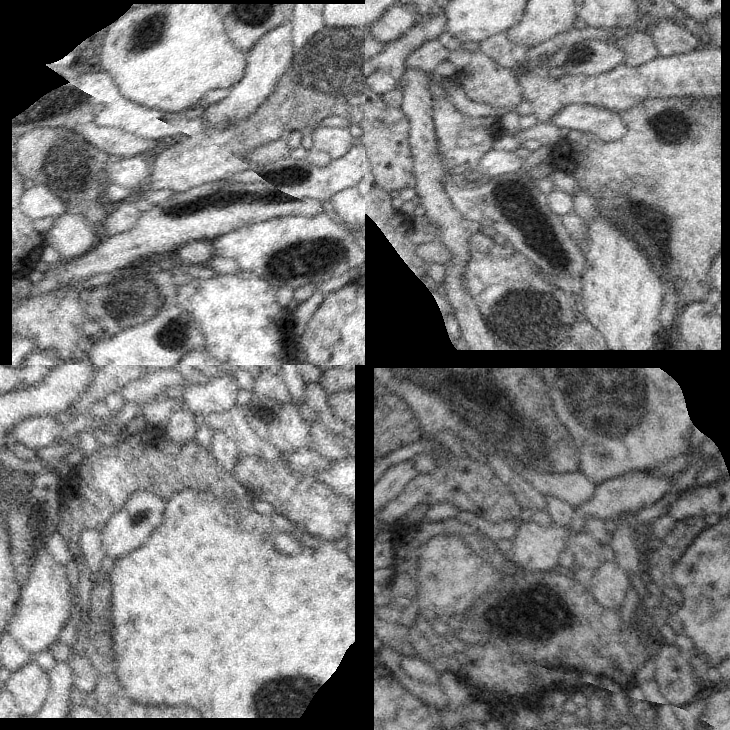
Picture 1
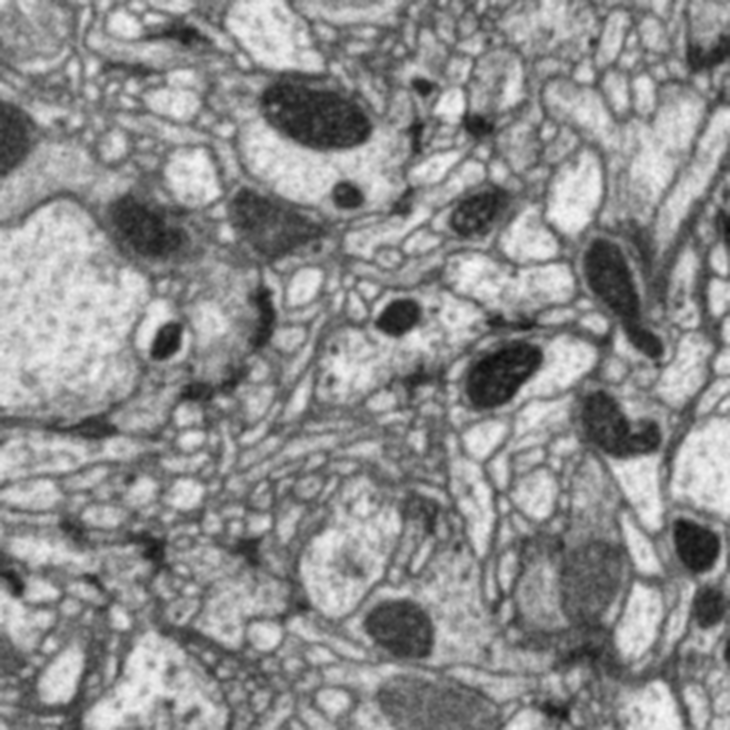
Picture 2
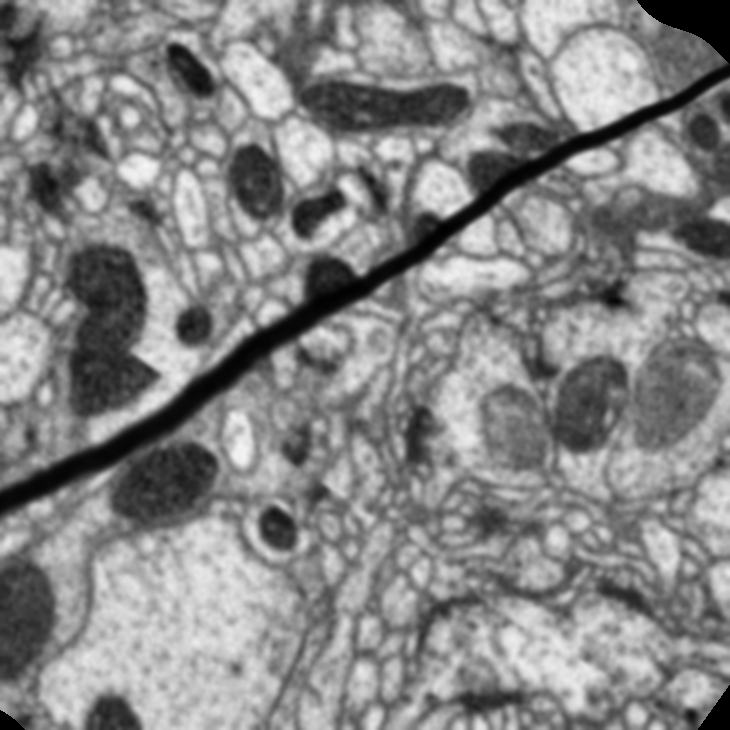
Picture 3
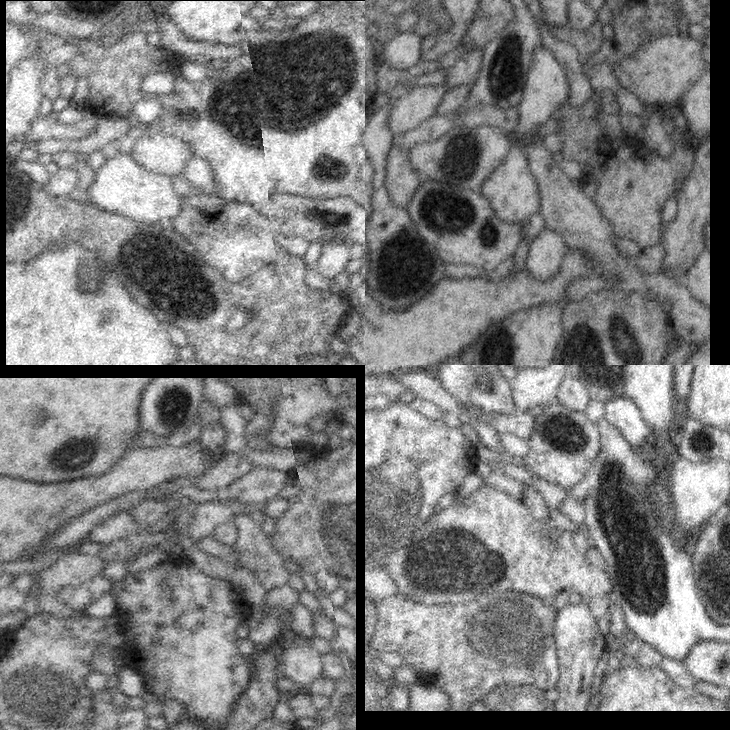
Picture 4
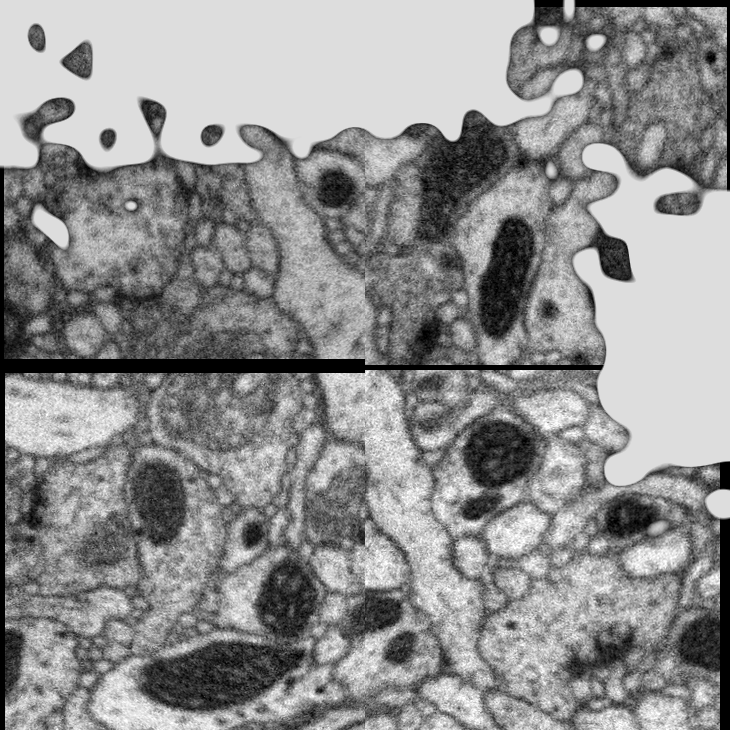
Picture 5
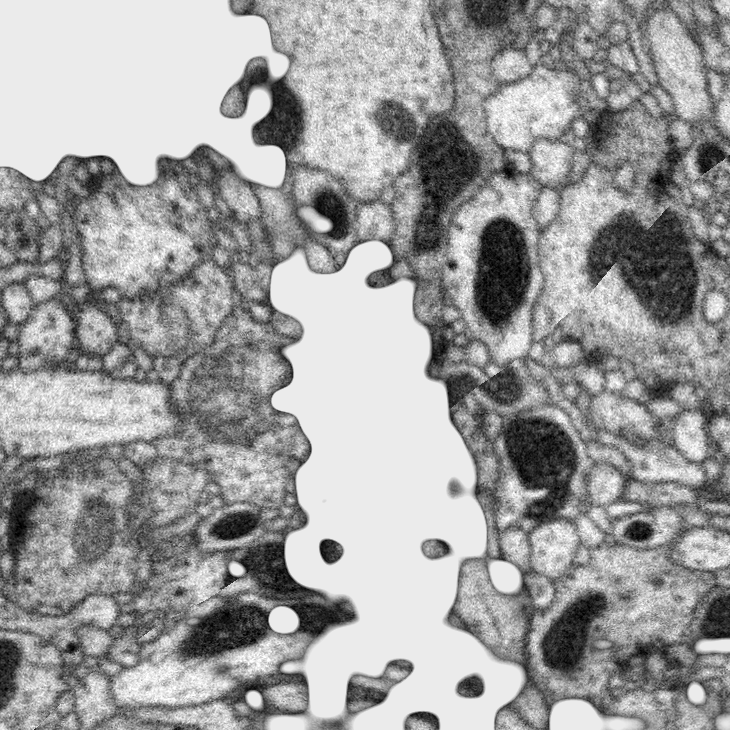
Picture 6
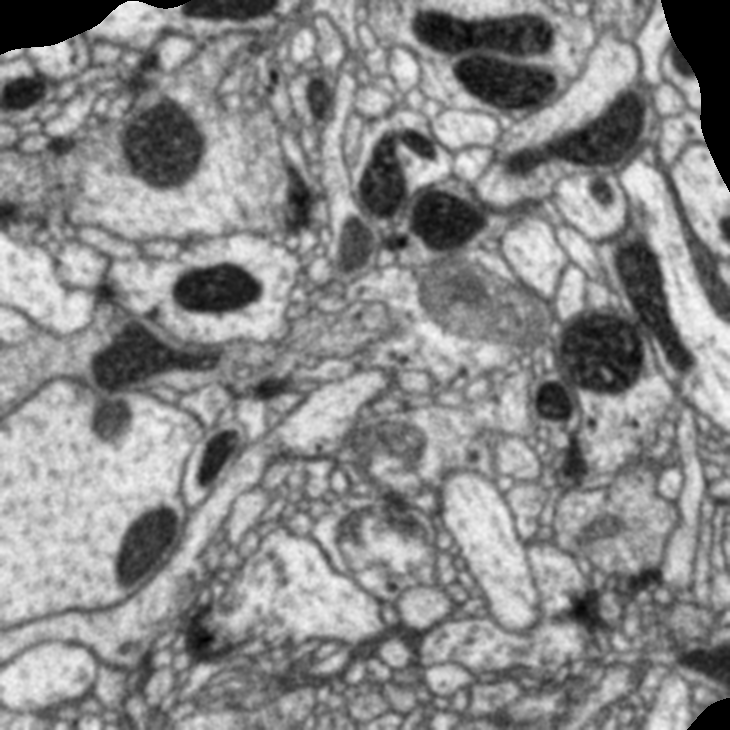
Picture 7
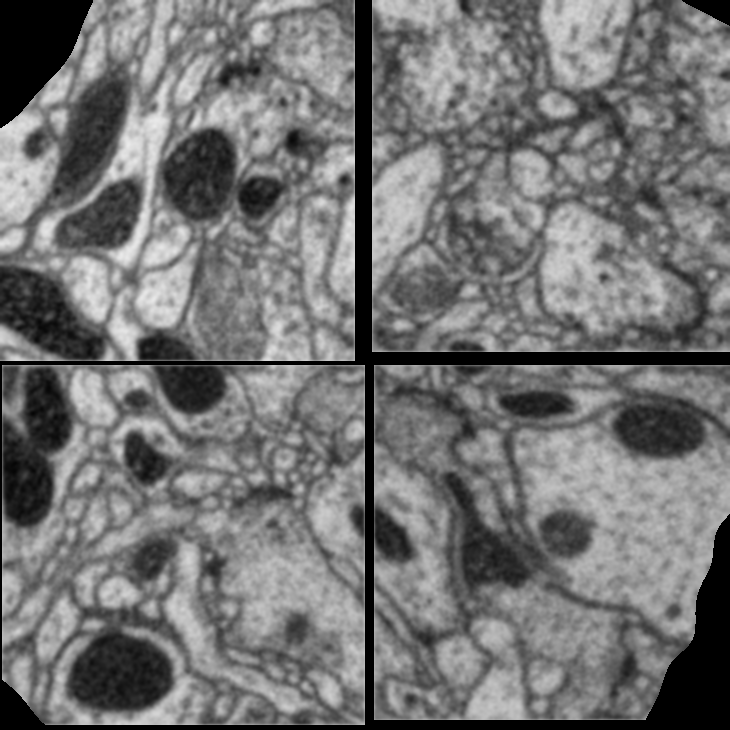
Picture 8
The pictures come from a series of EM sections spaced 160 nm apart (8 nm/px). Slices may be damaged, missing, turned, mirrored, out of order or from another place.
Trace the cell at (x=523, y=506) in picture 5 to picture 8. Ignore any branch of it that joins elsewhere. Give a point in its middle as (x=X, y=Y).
(x=91, y=405)

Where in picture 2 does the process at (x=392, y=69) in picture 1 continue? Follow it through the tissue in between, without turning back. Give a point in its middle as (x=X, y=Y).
(x=616, y=23)

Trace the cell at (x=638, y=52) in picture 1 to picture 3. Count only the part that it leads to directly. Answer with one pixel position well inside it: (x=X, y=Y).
(x=265, y=253)

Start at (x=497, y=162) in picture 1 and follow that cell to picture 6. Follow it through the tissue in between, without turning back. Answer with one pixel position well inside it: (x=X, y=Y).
(x=690, y=436)

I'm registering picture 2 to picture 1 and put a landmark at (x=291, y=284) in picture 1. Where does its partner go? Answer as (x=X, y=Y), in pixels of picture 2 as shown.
(x=501, y=346)

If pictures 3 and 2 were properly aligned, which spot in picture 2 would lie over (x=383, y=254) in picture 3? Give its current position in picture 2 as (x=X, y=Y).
(x=477, y=325)

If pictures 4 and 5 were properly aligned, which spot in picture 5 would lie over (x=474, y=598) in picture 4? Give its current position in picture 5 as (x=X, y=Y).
(x=115, y=509)

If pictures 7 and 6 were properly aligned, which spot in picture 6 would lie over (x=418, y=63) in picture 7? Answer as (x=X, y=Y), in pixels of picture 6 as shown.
(x=632, y=550)

